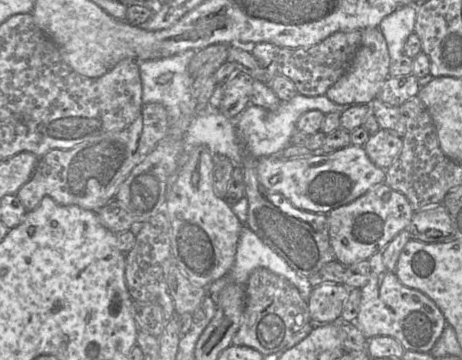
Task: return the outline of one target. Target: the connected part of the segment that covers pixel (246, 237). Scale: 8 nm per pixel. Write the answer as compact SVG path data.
M244 196L239 200L235 205L231 206L232 211L238 217L240 223L242 224L242 229L240 233L240 238L237 246L236 256L234 264L227 275L214 281L207 287L207 295L210 295L215 305L217 303L217 296L219 292L230 283L235 283L239 285L245 285L248 282L250 274L257 268L263 267L276 275L286 278L291 284L293 284L298 290L301 297L308 301L310 298L311 292L313 290L312 285L310 284L308 277L301 276L295 272L287 262L276 254L269 246L264 244L257 236L252 232L250 228L246 225L247 214L248 214L248 201Z

